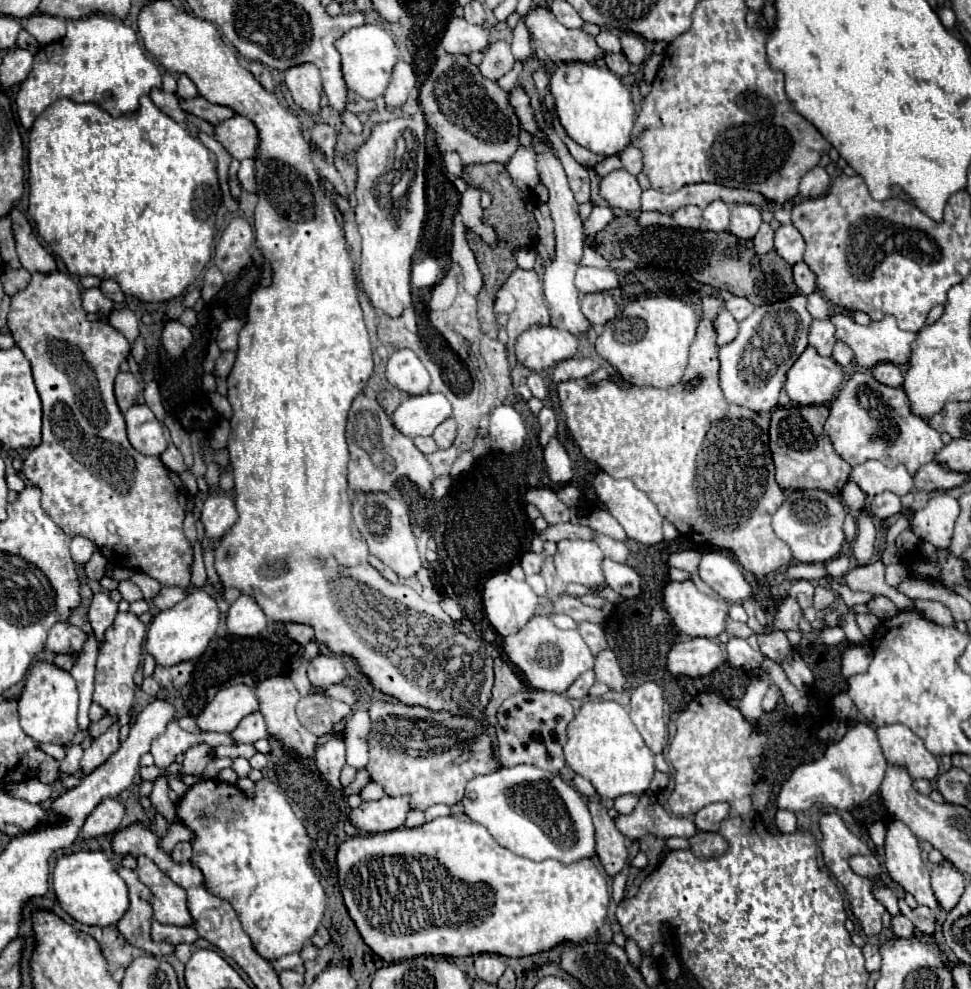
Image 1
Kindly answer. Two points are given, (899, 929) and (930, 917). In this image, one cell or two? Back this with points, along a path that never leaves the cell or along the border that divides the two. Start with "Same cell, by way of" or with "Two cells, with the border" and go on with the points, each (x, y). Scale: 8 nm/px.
Two cells, with the border (901, 913), (908, 920), (911, 920), (913, 922), (915, 929), (917, 929), (917, 933)

